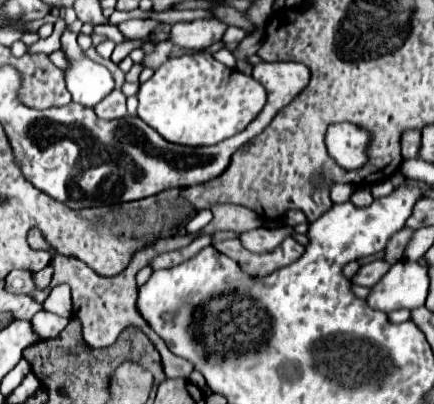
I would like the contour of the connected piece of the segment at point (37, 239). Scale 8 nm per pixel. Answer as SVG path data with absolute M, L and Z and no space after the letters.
M31 229L31 231L29 231L29 237L27 237L27 241L29 241L31 248L35 250L49 251L49 249L51 249L49 245L45 245L45 237L41 235L41 231L39 231L39 229Z

